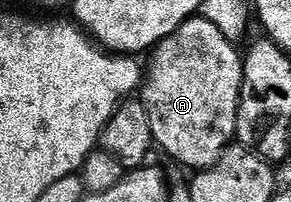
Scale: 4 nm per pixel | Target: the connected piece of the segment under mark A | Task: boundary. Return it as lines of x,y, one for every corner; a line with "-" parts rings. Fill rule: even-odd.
194,17
183,21
183,25
179,25
175,33
152,48
148,56
150,59
149,63
147,59
147,70
139,88
139,98
151,121
154,144
158,148
162,147
177,162
174,164
182,168
193,167
194,172
204,171
206,167
215,165
226,148
234,142
243,85
243,55
236,49
235,43
228,40
211,21

